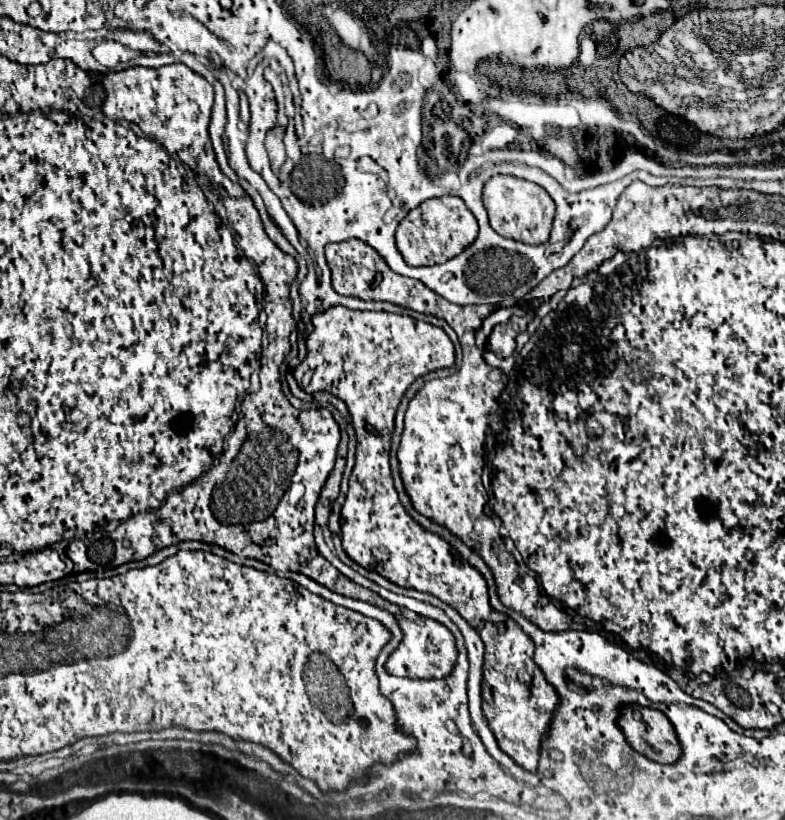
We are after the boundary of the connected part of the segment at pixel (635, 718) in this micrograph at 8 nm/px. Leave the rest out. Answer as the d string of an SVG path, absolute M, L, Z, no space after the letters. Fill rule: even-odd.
M622 704L618 728L638 754L644 754L654 762L672 764L682 754L674 726L670 726L670 720L660 710L644 708L640 704ZM652 746L658 748L658 752L654 752Z

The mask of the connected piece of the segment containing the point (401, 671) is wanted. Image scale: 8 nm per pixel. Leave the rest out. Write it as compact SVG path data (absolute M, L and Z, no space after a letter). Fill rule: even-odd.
M378 598L378 606L388 610L390 614L394 614L394 618L400 624L400 630L404 634L400 646L388 656L388 660L384 664L384 668L390 674L408 676L408 678L444 678L446 674L450 674L458 652L456 652L454 636L450 634L450 630L446 630L446 626L442 626L440 622L434 622L430 618L424 618L412 610L400 608L384 598Z

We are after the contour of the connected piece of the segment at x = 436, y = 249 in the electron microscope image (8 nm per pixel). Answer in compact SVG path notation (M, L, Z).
M440 196L422 202L396 228L396 246L410 266L442 264L468 248L478 234L478 222L458 196Z

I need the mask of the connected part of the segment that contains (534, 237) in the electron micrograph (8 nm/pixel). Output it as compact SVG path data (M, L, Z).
M498 174L484 186L484 206L490 216L490 226L504 238L522 240L526 244L542 244L550 238L556 204L550 194L534 182Z

